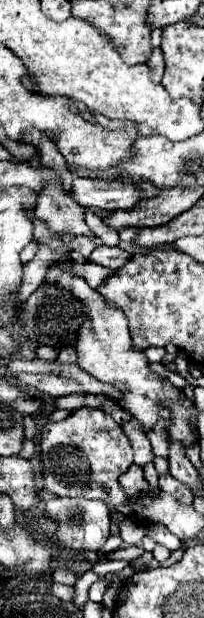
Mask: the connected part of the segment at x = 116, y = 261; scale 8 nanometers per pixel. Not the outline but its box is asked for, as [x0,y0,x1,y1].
[88,246,130,268]

